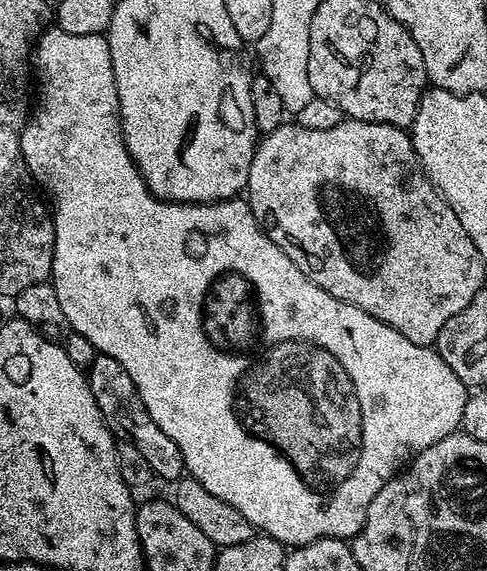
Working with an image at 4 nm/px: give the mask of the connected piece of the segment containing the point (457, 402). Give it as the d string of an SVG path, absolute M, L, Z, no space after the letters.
M57 25L47 26L35 42L32 67L36 72L36 102L22 130L22 156L35 184L48 199L50 194L54 216L54 260L50 274L61 318L70 322L69 330L88 337L97 354L116 357L116 361L128 369L128 377L136 381L140 401L144 401L144 409L152 413L152 421L180 445L189 478L200 481L208 493L220 497L220 501L248 517L255 532L271 535L290 549L317 539L353 540L364 525L372 497L376 497L415 455L461 428L468 394L466 384L452 373L433 346L408 341L408 337L396 333L396 329L384 325L384 321L376 321L376 317L364 313L364 309L356 309L356 305L348 305L348 301L340 301L332 297L332 293L324 293L320 285L308 281L308 277L296 269L288 253L268 238L245 198L221 199L219 203L167 203L157 199L132 161L122 136L112 57L105 35L64 33Z

